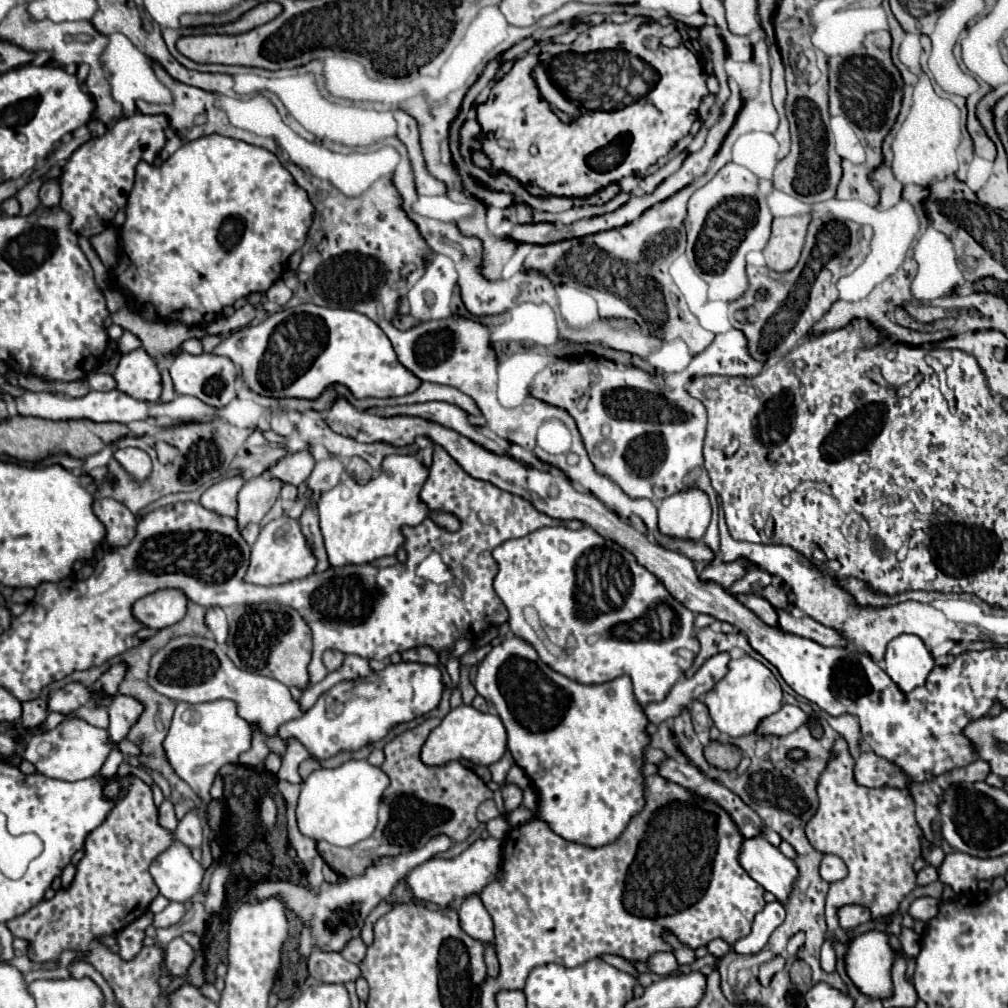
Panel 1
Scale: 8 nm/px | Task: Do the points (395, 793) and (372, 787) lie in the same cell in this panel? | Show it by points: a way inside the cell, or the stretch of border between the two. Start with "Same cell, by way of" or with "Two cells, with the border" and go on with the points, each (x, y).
Two cells, with the border (361, 841), (370, 838), (375, 832), (375, 827), (378, 825), (379, 805), (382, 801), (383, 793), (390, 785), (390, 779), (381, 767)

